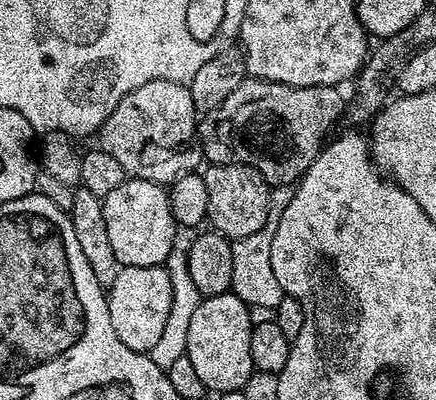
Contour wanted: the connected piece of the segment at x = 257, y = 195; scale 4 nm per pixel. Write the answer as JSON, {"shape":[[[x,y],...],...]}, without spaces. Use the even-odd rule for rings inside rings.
{"shape":[[[211,164],[202,171],[205,188],[209,192],[207,217],[214,233],[228,240],[250,236],[266,223],[270,208],[269,187],[259,170],[245,164]]]}

